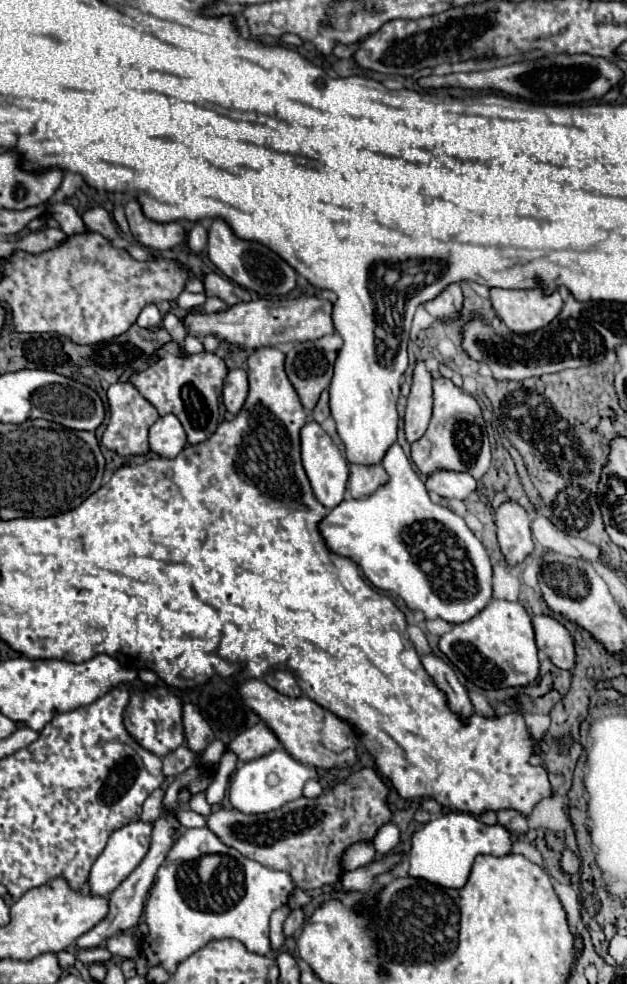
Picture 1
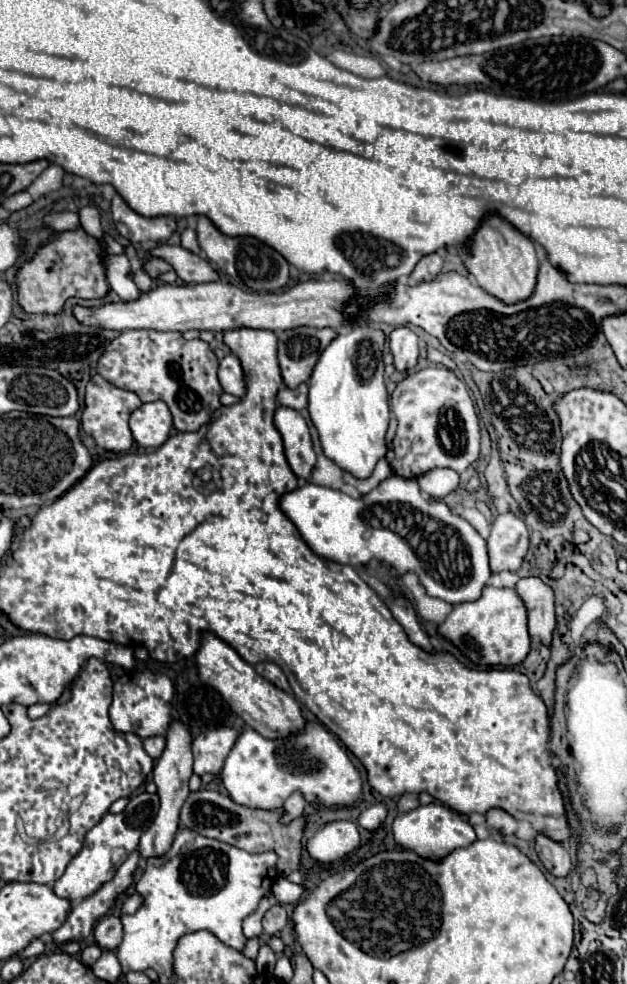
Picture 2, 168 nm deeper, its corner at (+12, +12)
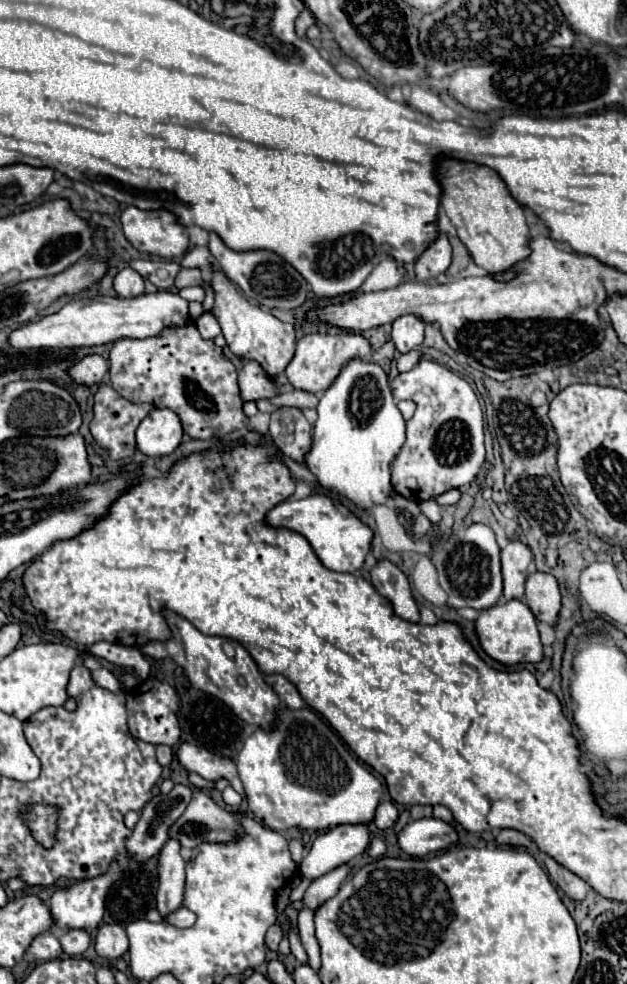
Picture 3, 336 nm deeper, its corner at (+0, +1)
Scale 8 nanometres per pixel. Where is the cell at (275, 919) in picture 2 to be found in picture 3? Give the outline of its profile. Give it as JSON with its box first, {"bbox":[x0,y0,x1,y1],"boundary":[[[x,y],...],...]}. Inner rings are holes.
{"bbox":[265,925,285,951],"boundary":[[[273,925],[273,927],[267,931],[267,937],[265,937],[265,943],[269,945],[269,949],[277,951],[277,947],[279,947],[283,935],[285,935],[285,933],[281,931],[281,927],[279,927],[279,925]]]}

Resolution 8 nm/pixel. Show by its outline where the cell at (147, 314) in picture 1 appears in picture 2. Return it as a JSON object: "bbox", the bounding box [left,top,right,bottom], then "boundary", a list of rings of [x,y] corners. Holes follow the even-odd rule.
{"bbox":[103,254,137,300],"boundary":[[[117,254],[117,256],[105,256],[103,260],[105,264],[105,276],[107,282],[111,286],[113,292],[117,292],[121,296],[121,300],[133,300],[133,296],[137,296],[137,286],[131,280],[131,264],[129,258],[125,254]]]}

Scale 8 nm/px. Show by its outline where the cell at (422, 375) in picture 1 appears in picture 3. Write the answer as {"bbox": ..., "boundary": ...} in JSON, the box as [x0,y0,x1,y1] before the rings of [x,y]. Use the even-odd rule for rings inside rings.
{"bbox":[391,315,425,353],"boundary":[[[403,315],[391,325],[391,329],[393,329],[391,337],[393,337],[393,343],[399,353],[409,353],[409,351],[421,347],[425,323],[419,321],[417,317]]]}

